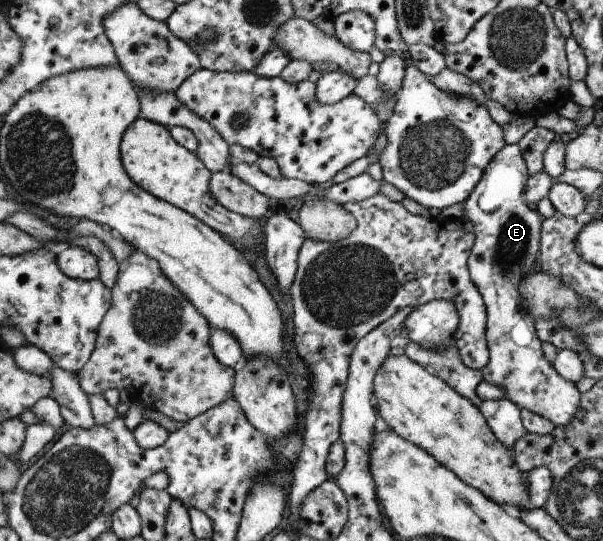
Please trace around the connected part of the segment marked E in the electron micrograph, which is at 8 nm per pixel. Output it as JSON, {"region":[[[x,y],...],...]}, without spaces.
{"region":[[[518,143],[504,144],[463,204],[465,218],[474,220],[473,228],[478,228],[478,240],[473,240],[474,252],[469,252],[469,276],[474,276],[473,283],[482,288],[481,296],[486,296],[485,312],[490,312],[490,324],[485,324],[485,340],[490,340],[489,362],[481,372],[486,382],[497,386],[503,397],[519,409],[540,415],[554,426],[562,426],[575,417],[579,393],[574,383],[564,380],[542,355],[534,320],[526,314],[519,296],[519,284],[537,258],[542,219],[525,202],[528,177]]]}

